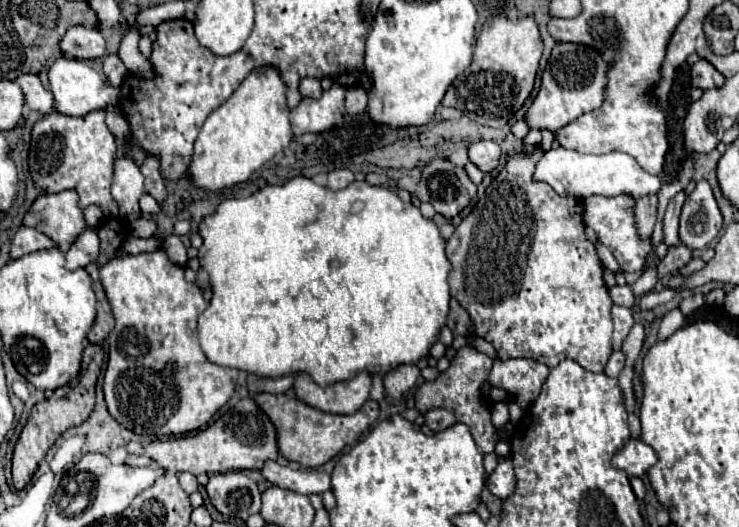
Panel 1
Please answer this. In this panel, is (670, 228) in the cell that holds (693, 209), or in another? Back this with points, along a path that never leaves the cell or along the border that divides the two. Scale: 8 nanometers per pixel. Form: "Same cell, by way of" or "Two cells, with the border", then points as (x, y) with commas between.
Two cells, with the border (681, 243), (679, 239), (679, 219), (687, 196)

